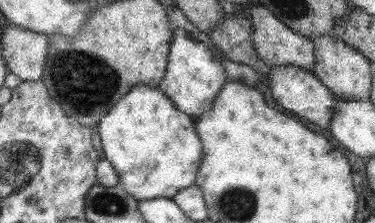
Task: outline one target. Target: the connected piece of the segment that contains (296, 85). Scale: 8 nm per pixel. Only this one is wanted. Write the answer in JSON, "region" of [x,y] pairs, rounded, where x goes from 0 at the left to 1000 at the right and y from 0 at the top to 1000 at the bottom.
{"region":[[[725,296],[715,323],[715,399],[725,444],[752,493],[779,498],[795,525],[819,534],[853,570],[877,574],[891,511],[896,444],[883,404],[821,314],[789,296]]]}

